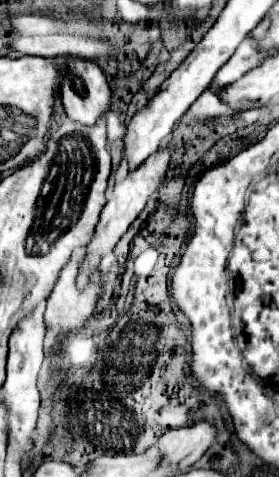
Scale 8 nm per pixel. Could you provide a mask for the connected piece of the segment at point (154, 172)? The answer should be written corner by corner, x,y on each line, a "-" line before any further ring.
167,147
159,149
155,155
151,155
145,163
141,163
135,171
131,171
121,183
115,185
113,189
113,195
111,199
107,201
107,205
103,207
101,211
101,217
99,217
99,223
95,227
95,237
91,239
91,243
87,245
87,255
85,255
85,261
83,261
83,267
79,271
79,287
87,287
87,279
91,279
91,271
99,271
99,263
101,259
113,251
113,247
117,245
117,241
121,239
121,235
129,229
129,225
137,219
137,215
143,211
147,199
159,189
167,169
169,169
169,159
171,159
171,153

